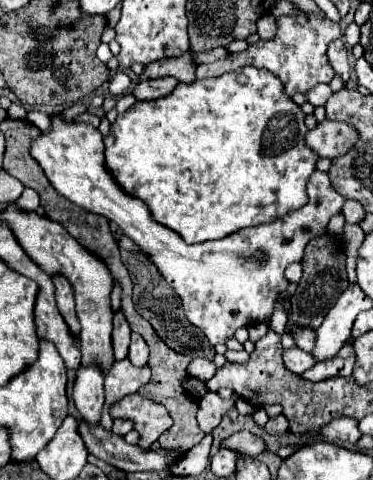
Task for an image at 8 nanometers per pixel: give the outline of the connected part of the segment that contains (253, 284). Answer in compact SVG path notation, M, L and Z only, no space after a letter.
M52 117L50 133L42 133L30 151L60 195L114 221L150 257L160 275L180 295L188 321L202 329L212 345L226 345L236 329L272 317L276 301L290 285L284 269L294 261L302 261L310 239L324 235L330 217L338 215L346 203L346 197L332 187L328 173L314 171L308 181L310 201L306 207L272 223L240 229L224 239L188 245L176 231L158 223L142 199L118 185L106 167L104 149L104 137L90 123L64 123Z

